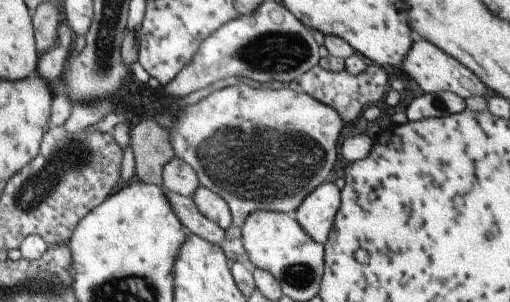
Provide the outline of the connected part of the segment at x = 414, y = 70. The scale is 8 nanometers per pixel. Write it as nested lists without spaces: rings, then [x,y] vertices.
[[[420,39],[420,41],[414,43],[401,69],[426,94],[452,92],[461,95],[464,99],[468,99],[468,97],[474,97],[474,95],[482,96],[482,93],[484,93],[484,83],[482,83],[479,76],[471,68],[464,67],[458,59],[450,57],[448,53],[444,53],[440,47],[436,47],[434,43],[426,41],[426,39]]]

